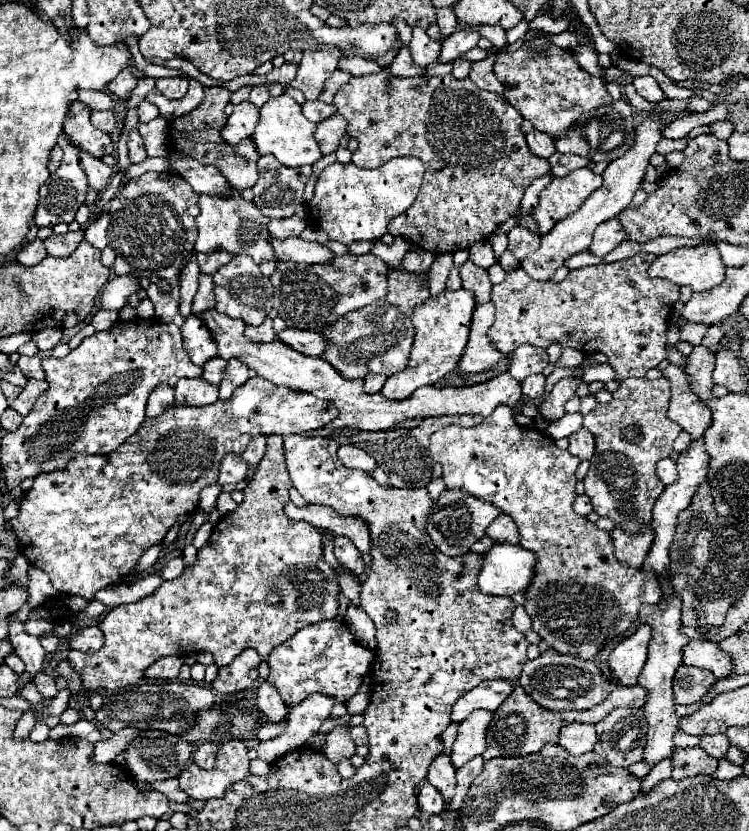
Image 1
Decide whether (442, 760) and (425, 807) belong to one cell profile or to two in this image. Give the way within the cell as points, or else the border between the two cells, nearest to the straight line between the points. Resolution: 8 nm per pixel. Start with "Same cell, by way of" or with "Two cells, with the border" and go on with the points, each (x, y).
Two cells, with the border (425, 781), (427, 781), (427, 783), (430, 783), (432, 786), (435, 786), (440, 791), (440, 794), (442, 794), (444, 800), (447, 803)

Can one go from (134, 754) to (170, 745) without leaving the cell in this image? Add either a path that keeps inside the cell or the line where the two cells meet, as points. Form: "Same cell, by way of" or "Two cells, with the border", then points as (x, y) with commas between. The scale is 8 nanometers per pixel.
Same cell, by way of (152, 750)

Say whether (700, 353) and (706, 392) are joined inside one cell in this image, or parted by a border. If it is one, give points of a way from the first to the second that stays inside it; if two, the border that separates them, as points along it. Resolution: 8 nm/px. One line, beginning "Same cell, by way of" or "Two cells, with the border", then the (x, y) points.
Same cell, by way of (704, 372)

